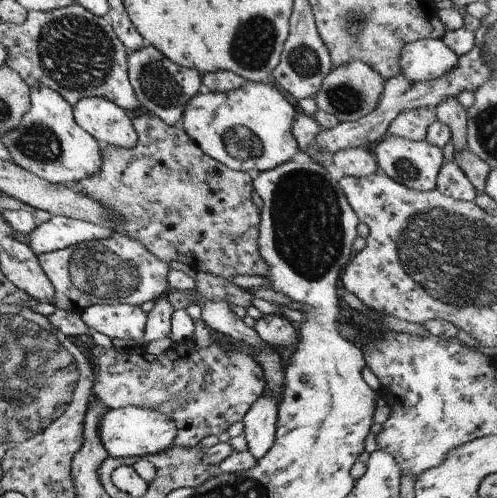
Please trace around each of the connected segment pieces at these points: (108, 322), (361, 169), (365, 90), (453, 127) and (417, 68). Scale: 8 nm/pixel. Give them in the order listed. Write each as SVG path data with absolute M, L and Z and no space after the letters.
M99 303L84 308L80 313L90 332L100 332L110 339L134 340L136 347L143 347L148 316L138 306L126 303Z
M368 147L338 150L332 156L332 165L342 169L344 176L354 178L371 176L379 172L378 164Z
M354 61L333 68L322 82L320 91L314 97L318 109L332 114L339 123L355 122L370 114L376 108L378 100L384 91L386 78L366 62Z
M446 98L435 109L437 119L450 128L454 152L466 150L467 146L467 110L458 104L457 98Z
M439 36L409 43L400 56L402 75L407 80L432 81L458 64L459 57Z

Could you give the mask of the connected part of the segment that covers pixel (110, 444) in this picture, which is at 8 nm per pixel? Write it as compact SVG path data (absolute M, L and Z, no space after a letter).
M128 406L120 409L109 409L98 424L98 434L102 440L103 448L106 448L110 457L146 458L148 455L164 452L174 445L176 427L166 414L162 414L158 410Z

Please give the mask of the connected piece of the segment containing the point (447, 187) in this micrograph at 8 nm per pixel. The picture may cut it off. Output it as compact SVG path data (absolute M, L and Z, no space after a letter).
M455 161L442 164L436 178L437 192L454 199L473 202L477 198L476 188L470 184L468 173L462 171Z

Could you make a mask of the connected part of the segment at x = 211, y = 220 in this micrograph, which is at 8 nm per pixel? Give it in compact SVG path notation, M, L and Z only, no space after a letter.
M138 114L138 116L134 116L133 126L138 138L138 144L134 145L134 148L116 148L109 145L106 150L103 150L103 161L101 162L98 176L92 176L74 184L74 189L88 194L91 198L98 200L102 206L106 206L108 210L114 210L118 216L122 216L122 224L114 226L114 231L124 234L124 236L128 236L132 240L138 240L158 260L164 260L164 262L182 262L182 264L186 264L186 266L189 266L196 273L202 271L209 272L216 276L221 276L228 281L231 281L234 276L264 276L268 272L268 266L266 266L266 262L262 262L260 252L258 252L258 226L260 225L261 211L252 201L253 173L234 171L224 167L220 162L202 152L191 138L188 137L188 134L184 132L181 123L178 123L176 126L168 126L158 116L149 115Z

